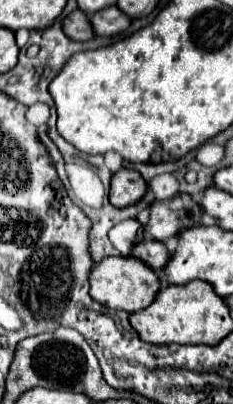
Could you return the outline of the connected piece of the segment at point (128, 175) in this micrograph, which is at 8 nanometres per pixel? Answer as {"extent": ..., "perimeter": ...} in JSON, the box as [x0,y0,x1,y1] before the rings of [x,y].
{"extent":[110,168,148,208],"perimeter":[[[122,168],[120,172],[116,172],[112,176],[110,202],[116,208],[126,208],[126,206],[132,206],[132,204],[140,202],[144,198],[146,190],[148,190],[148,184],[138,172]]]}

